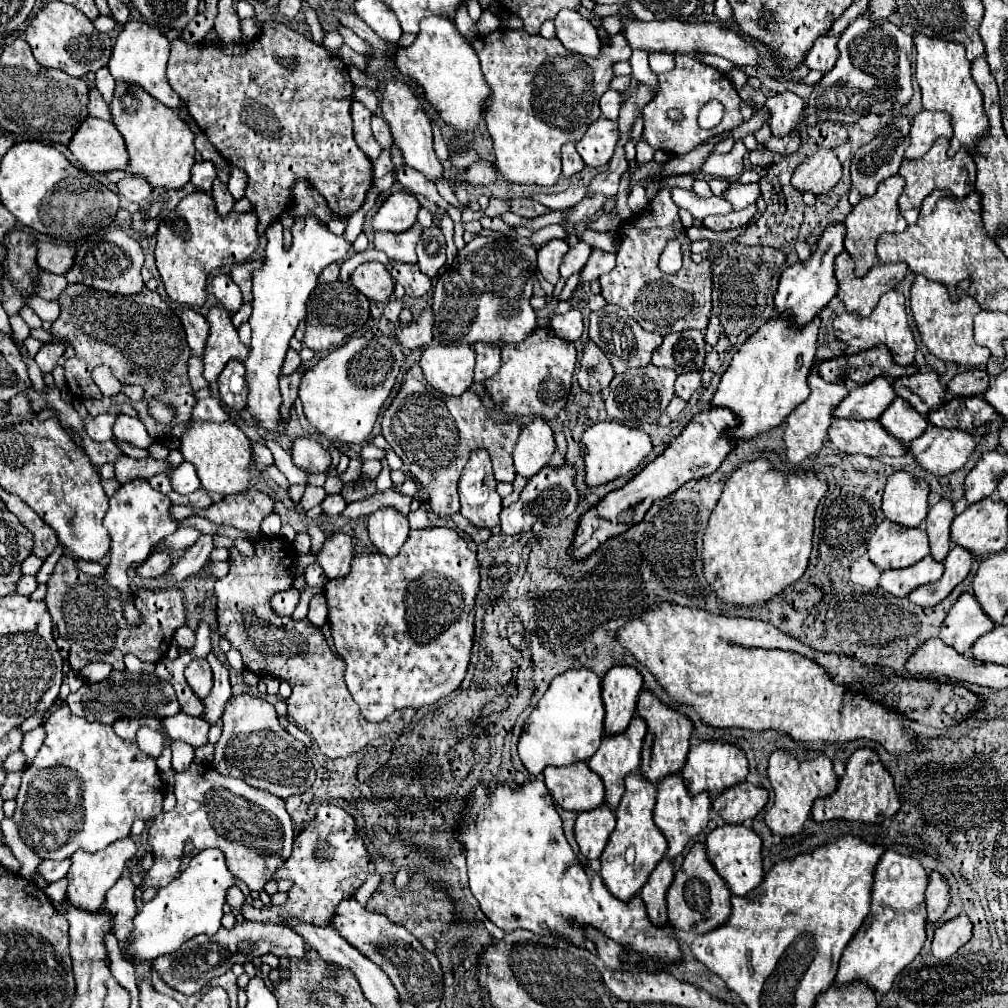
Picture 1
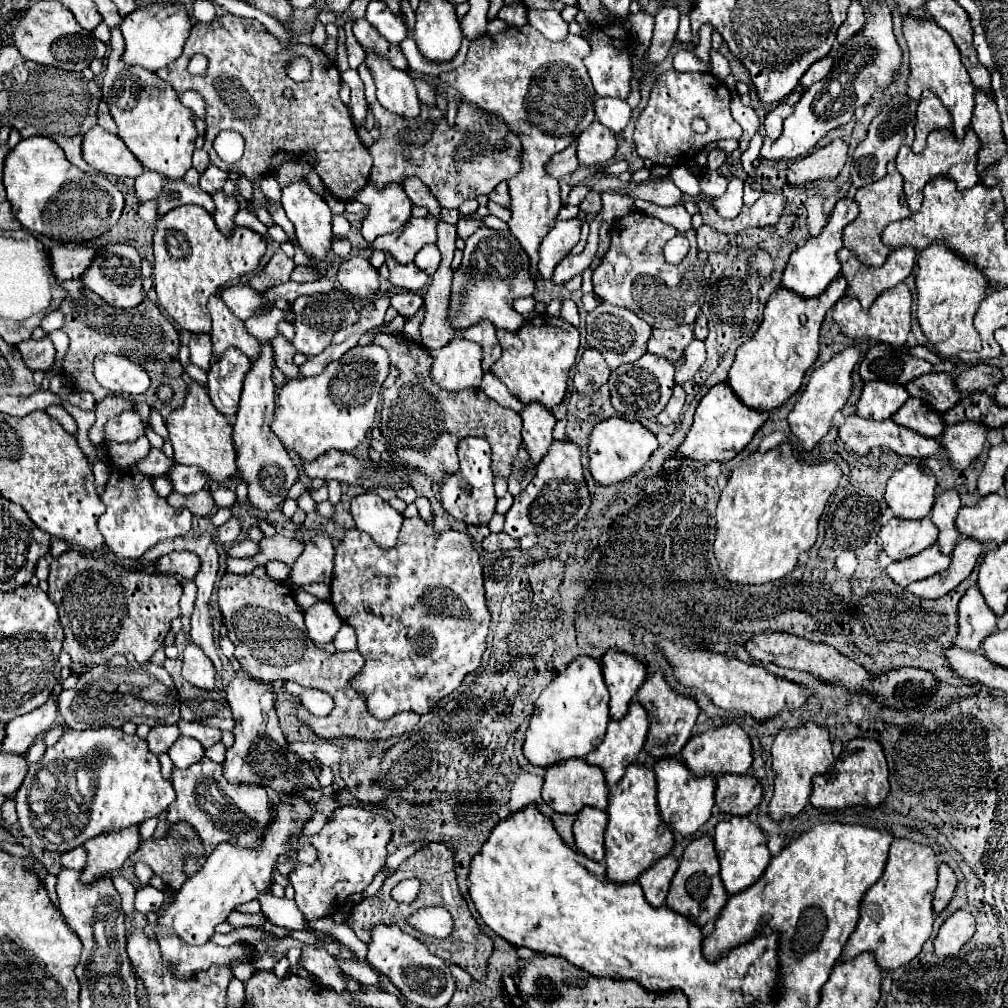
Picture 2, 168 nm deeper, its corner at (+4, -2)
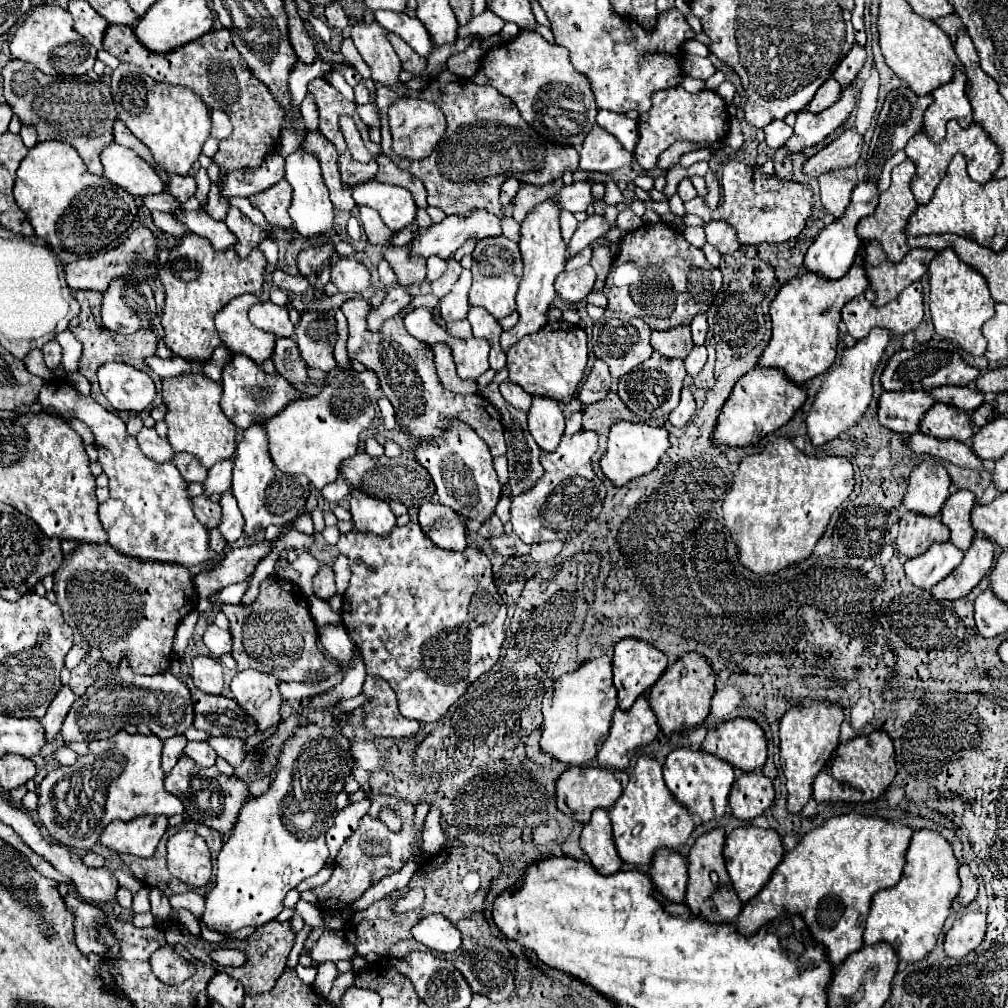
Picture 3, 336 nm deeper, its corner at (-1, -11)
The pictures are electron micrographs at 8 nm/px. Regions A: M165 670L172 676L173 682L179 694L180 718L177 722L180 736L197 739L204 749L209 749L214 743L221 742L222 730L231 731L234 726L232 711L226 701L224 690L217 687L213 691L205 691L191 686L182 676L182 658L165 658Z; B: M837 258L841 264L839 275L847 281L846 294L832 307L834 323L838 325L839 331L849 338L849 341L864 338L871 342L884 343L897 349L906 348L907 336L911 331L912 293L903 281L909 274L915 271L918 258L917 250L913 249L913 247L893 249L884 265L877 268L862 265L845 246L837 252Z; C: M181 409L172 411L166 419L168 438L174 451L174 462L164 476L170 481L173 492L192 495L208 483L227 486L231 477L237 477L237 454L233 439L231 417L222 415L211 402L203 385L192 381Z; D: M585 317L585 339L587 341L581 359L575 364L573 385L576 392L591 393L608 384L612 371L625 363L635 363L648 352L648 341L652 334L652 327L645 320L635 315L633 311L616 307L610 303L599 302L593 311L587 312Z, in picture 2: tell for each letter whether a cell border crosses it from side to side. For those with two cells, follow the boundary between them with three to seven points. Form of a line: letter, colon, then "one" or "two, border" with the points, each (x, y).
A: two, border (180, 718), (202, 722), (221, 730)
B: two, border (903, 283), (900, 282), (887, 288), (866, 310), (854, 297), (848, 296), (846, 293)
C: two, border (174, 462), (196, 466), (209, 482)
D: two, border (588, 347), (594, 347), (602, 355), (611, 372)

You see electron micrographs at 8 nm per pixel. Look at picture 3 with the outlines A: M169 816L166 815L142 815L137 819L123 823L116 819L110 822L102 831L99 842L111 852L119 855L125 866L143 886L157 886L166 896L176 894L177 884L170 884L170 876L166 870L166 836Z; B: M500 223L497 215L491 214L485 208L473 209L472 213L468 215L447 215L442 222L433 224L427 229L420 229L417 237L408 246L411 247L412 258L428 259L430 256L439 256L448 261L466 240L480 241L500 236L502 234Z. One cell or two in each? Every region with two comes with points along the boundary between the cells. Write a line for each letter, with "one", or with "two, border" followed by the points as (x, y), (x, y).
A: two, border (163, 835), (150, 857), (139, 857), (125, 852), (119, 855)
B: one

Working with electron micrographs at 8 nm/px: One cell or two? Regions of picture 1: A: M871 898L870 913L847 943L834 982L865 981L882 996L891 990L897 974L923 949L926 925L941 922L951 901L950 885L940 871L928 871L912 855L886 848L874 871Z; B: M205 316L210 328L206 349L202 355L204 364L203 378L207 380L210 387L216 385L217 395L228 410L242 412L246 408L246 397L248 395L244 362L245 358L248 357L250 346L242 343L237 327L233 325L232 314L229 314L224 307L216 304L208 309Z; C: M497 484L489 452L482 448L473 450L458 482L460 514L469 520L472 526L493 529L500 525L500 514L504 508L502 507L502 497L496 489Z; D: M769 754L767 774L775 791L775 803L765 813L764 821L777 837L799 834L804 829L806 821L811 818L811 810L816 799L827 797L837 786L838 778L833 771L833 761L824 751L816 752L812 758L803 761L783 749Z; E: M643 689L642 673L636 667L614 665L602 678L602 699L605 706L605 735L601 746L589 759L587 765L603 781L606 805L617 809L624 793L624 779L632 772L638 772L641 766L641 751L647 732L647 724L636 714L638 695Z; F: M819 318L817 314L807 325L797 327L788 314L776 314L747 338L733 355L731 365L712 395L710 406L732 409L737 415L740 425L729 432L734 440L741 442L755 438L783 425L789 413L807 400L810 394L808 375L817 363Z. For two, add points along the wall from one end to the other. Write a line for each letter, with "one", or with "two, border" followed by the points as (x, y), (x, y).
A: two, border (930, 871), (928, 885), (924, 892), (926, 920), (928, 922)
B: two, border (243, 362), (238, 359), (231, 359), (218, 374), (216, 384)
C: one
D: one
E: two, border (635, 713), (621, 732), (606, 734)
F: one

